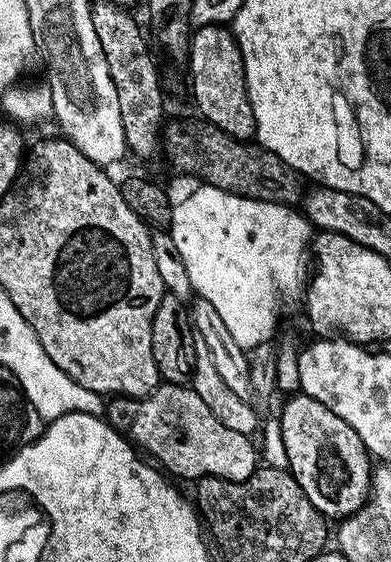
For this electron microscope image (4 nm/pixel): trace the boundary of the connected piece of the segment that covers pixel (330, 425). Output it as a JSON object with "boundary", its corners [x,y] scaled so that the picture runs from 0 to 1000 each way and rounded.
{"boundary":[[[760,698],[729,708],[731,722],[721,728],[721,799],[731,804],[729,826],[767,859],[777,881],[798,888],[798,902],[818,909],[836,923],[872,923],[898,920],[918,902],[936,895],[936,884],[946,879],[946,845],[951,840],[951,815],[936,804],[931,788],[859,731],[839,731],[829,717],[798,710],[777,698]]]}

